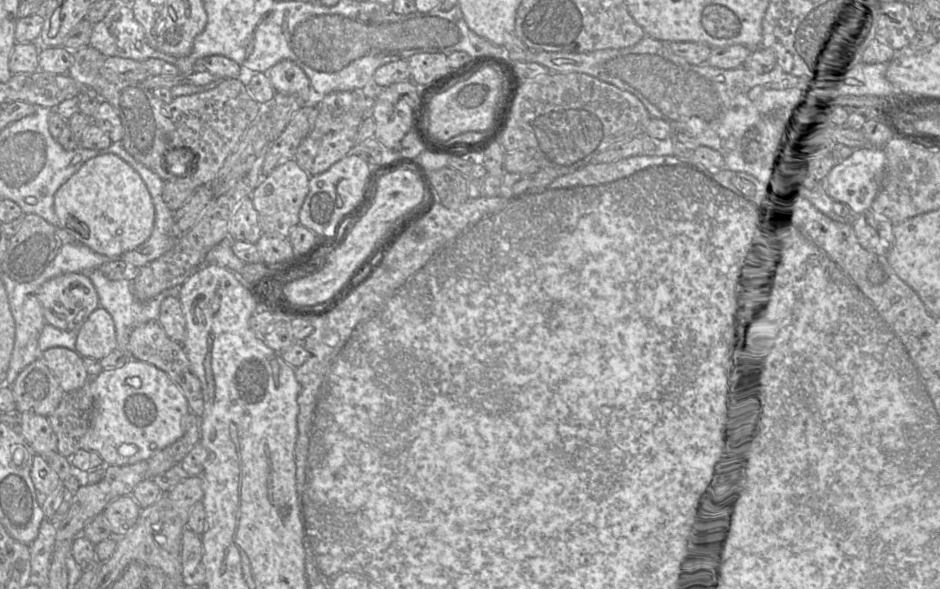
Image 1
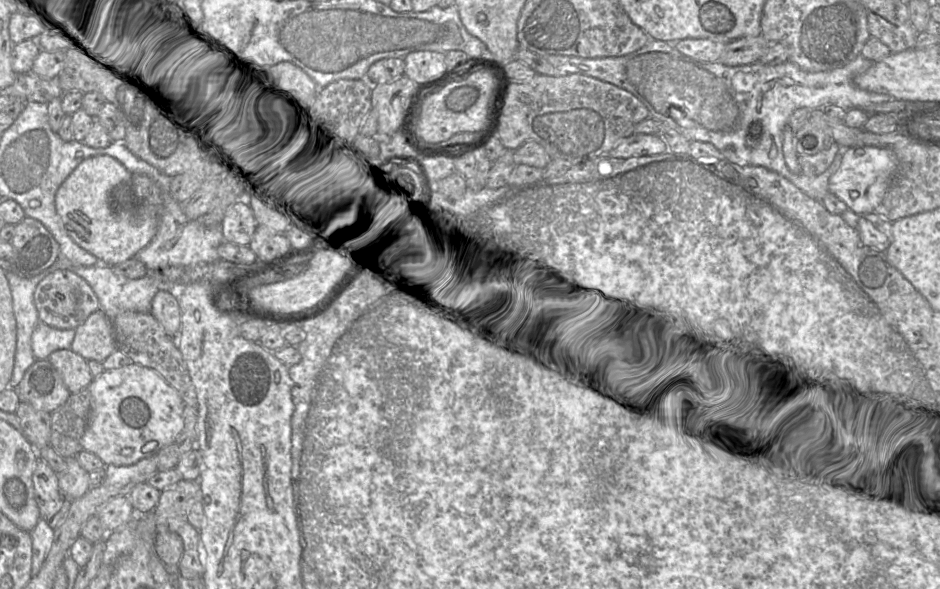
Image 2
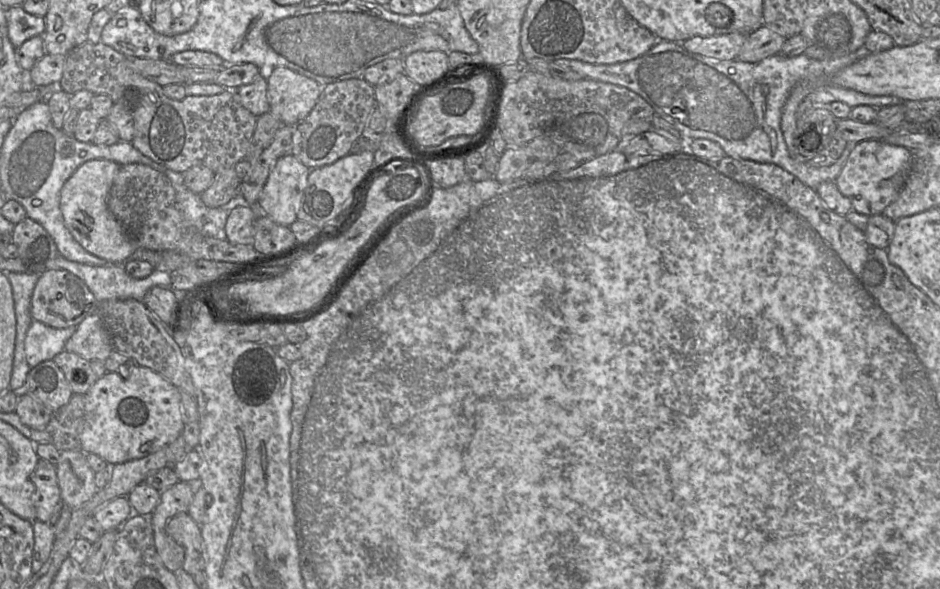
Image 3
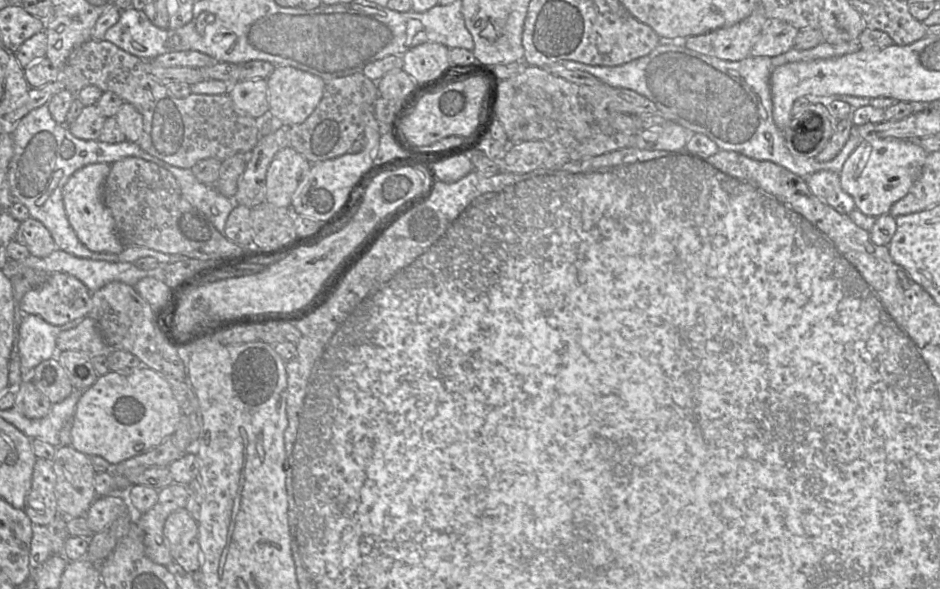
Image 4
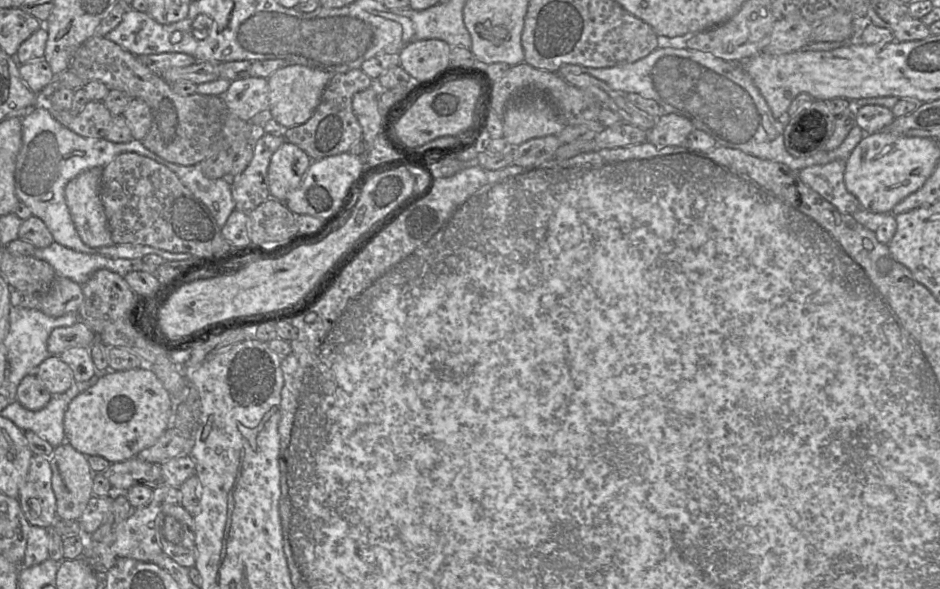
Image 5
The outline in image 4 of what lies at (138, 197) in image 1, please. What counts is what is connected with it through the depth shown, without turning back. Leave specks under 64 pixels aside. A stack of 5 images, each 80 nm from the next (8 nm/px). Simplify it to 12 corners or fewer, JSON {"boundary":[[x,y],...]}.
{"boundary":[[111,165],[77,170],[63,188],[68,221],[93,252],[125,248],[103,200]]}

